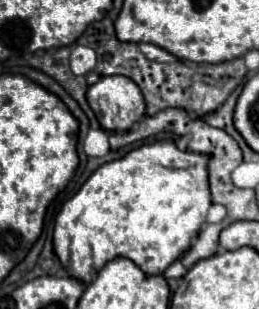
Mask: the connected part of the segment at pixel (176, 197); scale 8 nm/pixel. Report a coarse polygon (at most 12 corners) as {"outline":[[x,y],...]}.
{"outline":[[174,140],[102,164],[56,216],[88,282],[162,274],[206,222],[208,154]]}

